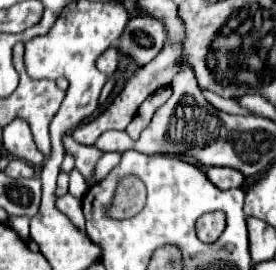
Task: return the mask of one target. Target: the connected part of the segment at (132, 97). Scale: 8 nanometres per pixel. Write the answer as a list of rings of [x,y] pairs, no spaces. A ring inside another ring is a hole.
[[[169,43],[164,45],[161,55],[157,55],[157,59],[153,59],[153,61],[147,63],[145,67],[137,69],[137,71],[129,77],[129,81],[127,81],[125,89],[121,91],[121,95],[119,95],[95,121],[85,123],[85,125],[81,125],[81,127],[77,127],[77,129],[73,131],[73,139],[75,139],[77,143],[81,143],[81,145],[93,145],[93,143],[97,141],[97,137],[99,137],[101,133],[109,131],[109,129],[119,129],[119,131],[123,131],[123,129],[129,125],[129,121],[133,119],[133,115],[137,113],[139,105],[145,101],[145,97],[149,97],[155,89],[165,87],[165,85],[171,83],[173,75],[175,75],[177,69],[179,69],[179,57],[181,57],[181,49],[169,47]]]

